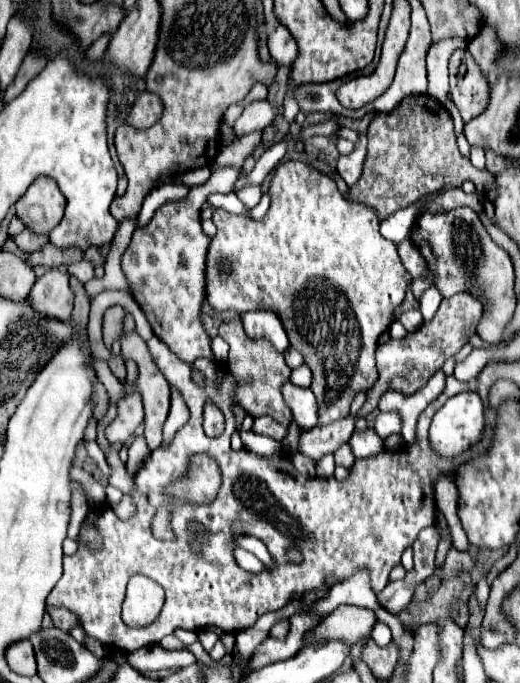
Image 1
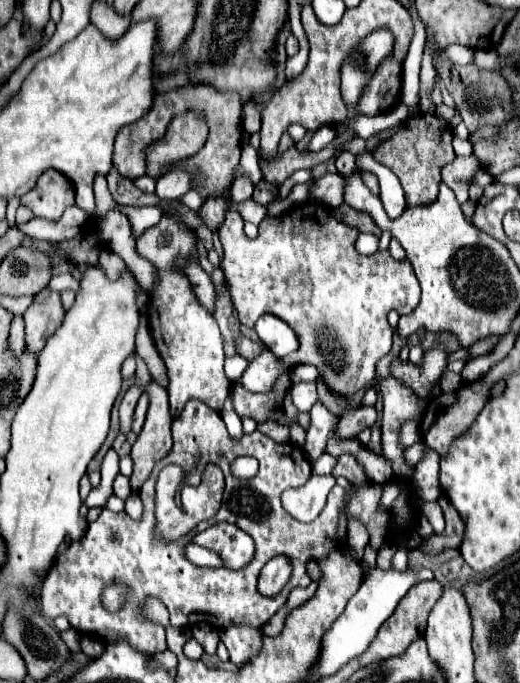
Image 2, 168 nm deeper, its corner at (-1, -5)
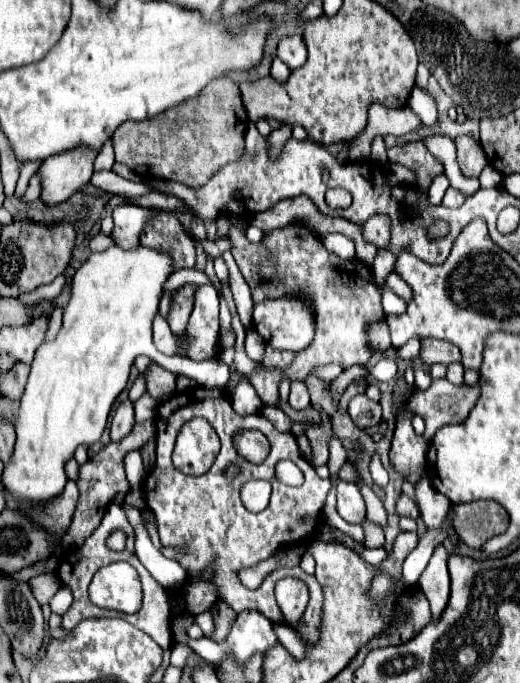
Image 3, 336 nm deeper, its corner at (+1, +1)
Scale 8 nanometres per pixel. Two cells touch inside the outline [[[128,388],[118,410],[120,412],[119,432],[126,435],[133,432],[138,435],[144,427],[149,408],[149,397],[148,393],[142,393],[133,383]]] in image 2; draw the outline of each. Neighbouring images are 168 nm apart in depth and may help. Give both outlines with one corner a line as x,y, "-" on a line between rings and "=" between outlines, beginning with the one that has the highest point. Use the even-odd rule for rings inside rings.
133,383
128,386
128,392
126,392
123,397
123,403
120,404
118,412
120,412
120,433
128,434
131,432
132,423
134,421
134,412
137,401
140,398
142,392
141,390
134,385
=
142,393
137,401
134,412
134,421
132,423
131,432
134,434
140,434
140,430
144,427
144,422
147,416
147,410
149,408
148,393

